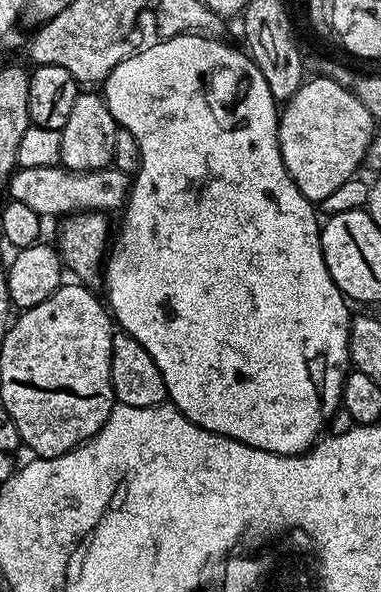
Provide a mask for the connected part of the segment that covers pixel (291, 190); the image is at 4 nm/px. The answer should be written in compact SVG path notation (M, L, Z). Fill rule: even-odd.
M183 33L168 39L166 42L155 44L154 47L139 50L137 54L131 55L130 58L123 60L114 67L110 74L104 78L103 87L105 87L105 90L103 89L103 97L107 108L111 112L113 119L116 120L118 127L131 132L131 136L135 136L135 140L139 140L141 167L138 168L135 177L132 179L128 201L123 207L125 219L121 222L121 231L118 234L116 231L115 237L111 242L111 249L107 254L107 261L103 267L103 284L105 282L105 290L109 293L107 306L111 311L114 323L124 333L130 334L135 340L139 340L139 344L143 344L143 348L147 348L147 352L151 352L151 360L155 360L155 368L159 368L159 372L163 376L168 401L176 406L185 417L195 424L199 424L203 429L210 430L212 434L222 434L260 450L275 452L276 454L304 454L310 446L314 445L322 437L323 431L330 425L330 418L337 408L341 406L341 389L345 383L346 373L351 366L349 361L351 306L345 295L335 284L335 280L331 280L331 272L327 272L327 264L323 260L323 248L321 247L322 223L319 221L318 211L315 209L314 203L308 202L303 196L303 192L299 192L299 188L293 183L287 168L283 164L283 156L279 148L279 136L277 135L279 103L271 96L271 88L267 88L267 80L263 80L263 72L259 72L259 68L254 64L253 59L249 57L248 53L238 50L233 46L228 46L225 40L220 37L209 37L206 34L198 33Z

